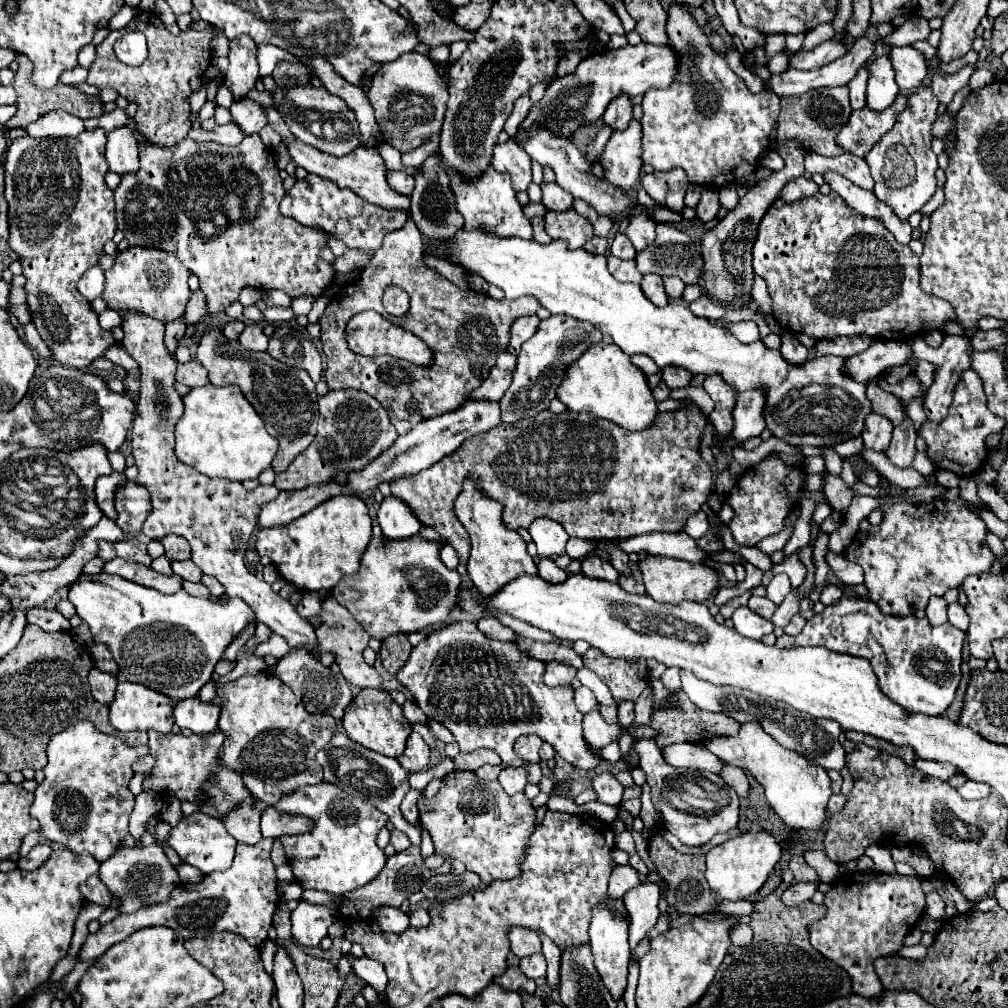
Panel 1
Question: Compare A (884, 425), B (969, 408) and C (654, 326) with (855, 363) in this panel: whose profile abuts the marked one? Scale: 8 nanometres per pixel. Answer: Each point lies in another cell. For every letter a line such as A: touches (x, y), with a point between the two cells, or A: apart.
A: apart
B: apart
C: touches (851, 375)

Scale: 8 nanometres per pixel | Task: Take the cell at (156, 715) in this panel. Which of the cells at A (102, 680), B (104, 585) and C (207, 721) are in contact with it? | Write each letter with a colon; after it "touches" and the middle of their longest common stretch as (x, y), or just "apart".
A: touches (114, 693)
B: touches (148, 687)
C: touches (173, 713)

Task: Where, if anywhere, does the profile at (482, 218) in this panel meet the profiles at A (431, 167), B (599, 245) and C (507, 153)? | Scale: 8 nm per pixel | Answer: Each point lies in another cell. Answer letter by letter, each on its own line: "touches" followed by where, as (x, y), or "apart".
A: touches (453, 198)
B: apart
C: touches (508, 175)

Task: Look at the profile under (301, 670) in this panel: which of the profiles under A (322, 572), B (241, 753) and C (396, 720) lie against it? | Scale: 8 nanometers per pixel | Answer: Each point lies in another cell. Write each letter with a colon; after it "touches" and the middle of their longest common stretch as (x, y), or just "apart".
A: apart
B: touches (300, 697)
C: touches (346, 707)

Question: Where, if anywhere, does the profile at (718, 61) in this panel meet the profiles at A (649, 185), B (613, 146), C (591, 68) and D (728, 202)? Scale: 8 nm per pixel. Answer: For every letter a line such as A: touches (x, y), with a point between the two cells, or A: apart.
A: touches (676, 167)
B: touches (641, 142)
C: touches (676, 74)
D: touches (727, 185)

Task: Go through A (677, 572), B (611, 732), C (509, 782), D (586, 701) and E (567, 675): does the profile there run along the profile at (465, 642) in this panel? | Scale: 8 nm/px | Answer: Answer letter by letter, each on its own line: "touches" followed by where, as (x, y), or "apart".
A: apart
B: touches (586, 739)
C: touches (518, 767)
D: touches (576, 704)
E: touches (547, 684)

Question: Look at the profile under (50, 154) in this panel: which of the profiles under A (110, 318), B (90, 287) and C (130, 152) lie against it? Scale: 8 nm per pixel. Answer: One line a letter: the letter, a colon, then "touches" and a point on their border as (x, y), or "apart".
A: touches (100, 325)
B: touches (79, 279)
C: touches (104, 152)

